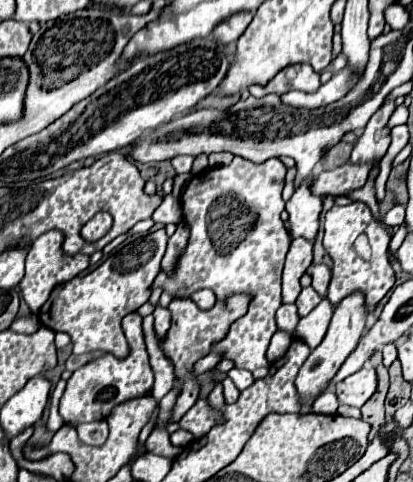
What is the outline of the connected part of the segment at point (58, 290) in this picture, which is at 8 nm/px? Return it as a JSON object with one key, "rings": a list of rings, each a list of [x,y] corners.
{"rings":[[[164,228],[128,238],[114,254],[110,254],[96,270],[78,274],[76,278],[58,284],[48,302],[40,308],[38,320],[54,332],[66,332],[72,338],[74,354],[106,350],[116,358],[128,356],[128,342],[122,334],[122,318],[136,312],[152,294],[152,282],[160,272],[160,262],[166,252],[168,234]]]}

